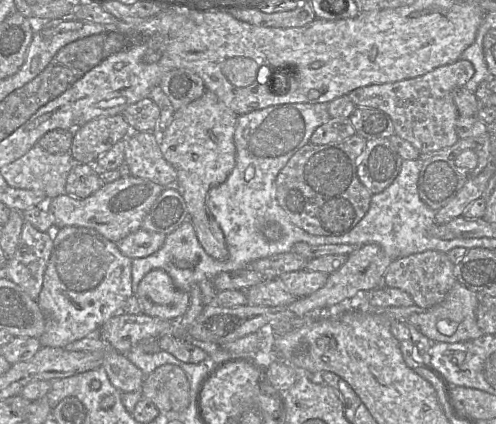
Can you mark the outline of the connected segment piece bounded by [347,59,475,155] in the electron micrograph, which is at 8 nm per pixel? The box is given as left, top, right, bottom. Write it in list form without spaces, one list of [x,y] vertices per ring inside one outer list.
[[[459,59],[452,64],[438,67],[422,76],[393,83],[360,87],[351,91],[347,96],[356,107],[380,109],[388,114],[393,122],[395,135],[411,143],[421,155],[426,155],[450,147],[458,141],[456,122],[460,115],[455,105],[452,92],[456,87],[465,86],[474,76],[474,73],[475,69],[470,61]]]

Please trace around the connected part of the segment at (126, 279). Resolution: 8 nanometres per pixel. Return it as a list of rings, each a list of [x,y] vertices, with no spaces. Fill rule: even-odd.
[[[80,226],[55,228],[53,231],[53,248],[44,274],[43,286],[37,300],[40,308],[48,315],[48,317],[50,317],[50,328],[39,337],[42,347],[48,346],[65,348],[68,344],[76,340],[80,340],[88,336],[97,336],[99,329],[107,320],[113,316],[121,314],[124,303],[133,295],[131,262],[132,259],[122,254],[116,243],[108,240],[106,237],[92,228]]]

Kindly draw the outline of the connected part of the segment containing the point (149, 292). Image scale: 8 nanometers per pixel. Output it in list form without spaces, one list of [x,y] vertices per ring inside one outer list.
[[[161,269],[152,270],[142,278],[135,296],[143,314],[172,322],[177,322],[189,306],[189,294],[178,289]]]

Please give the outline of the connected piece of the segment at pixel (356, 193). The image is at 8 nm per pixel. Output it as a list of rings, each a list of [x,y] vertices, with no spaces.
[[[358,134],[325,145],[309,142],[281,169],[275,181],[279,205],[293,224],[315,236],[341,236],[365,216],[373,194],[361,183],[357,166],[367,140]]]

